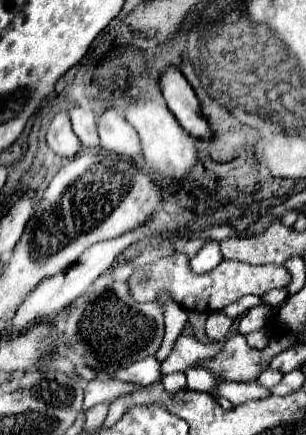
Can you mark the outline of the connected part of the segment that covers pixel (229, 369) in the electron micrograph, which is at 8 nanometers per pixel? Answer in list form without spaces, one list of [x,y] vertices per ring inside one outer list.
[[[236,334],[226,340],[224,348],[214,358],[204,362],[204,368],[220,376],[224,382],[248,382],[260,374],[264,362],[270,362],[278,352],[290,348],[290,344],[290,336],[274,336],[264,350],[256,350],[246,344],[246,338],[242,334]]]

